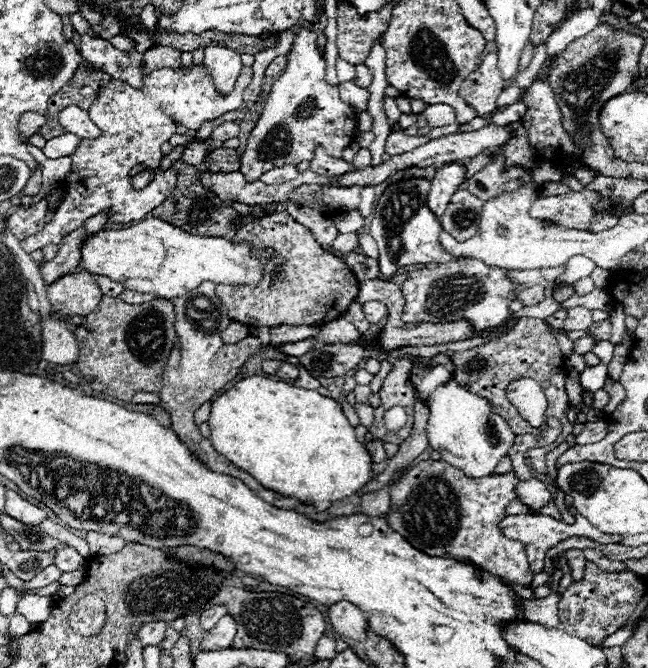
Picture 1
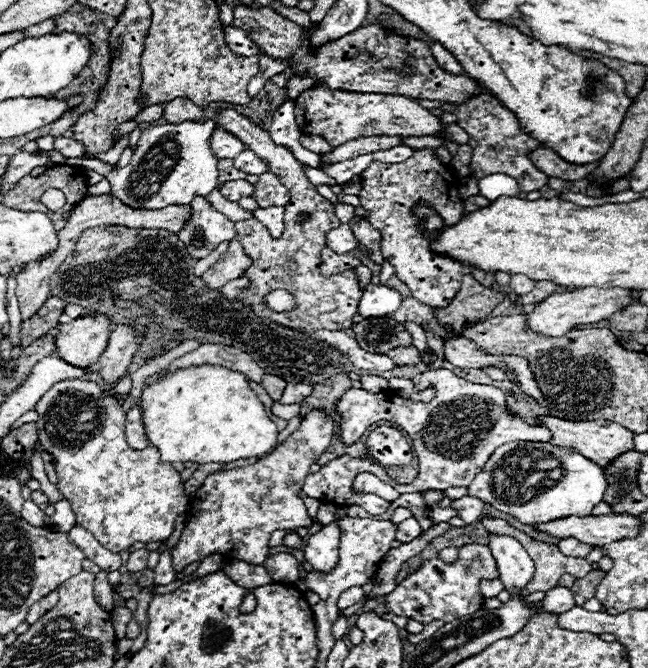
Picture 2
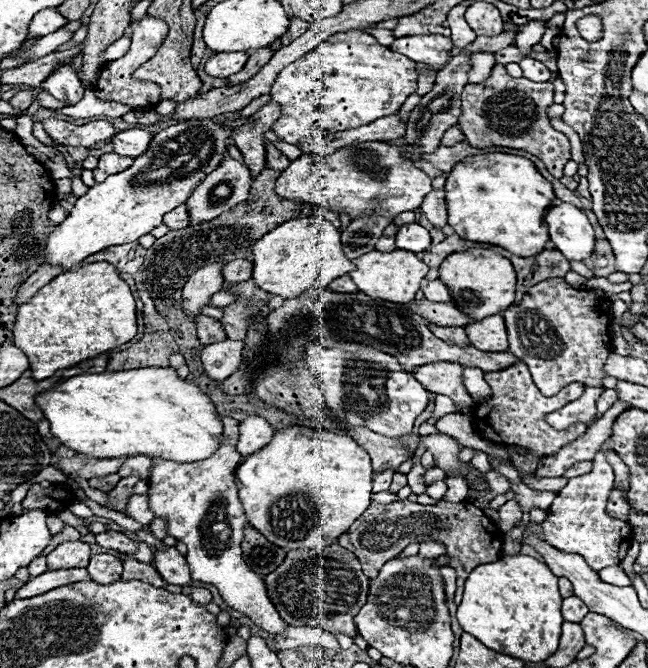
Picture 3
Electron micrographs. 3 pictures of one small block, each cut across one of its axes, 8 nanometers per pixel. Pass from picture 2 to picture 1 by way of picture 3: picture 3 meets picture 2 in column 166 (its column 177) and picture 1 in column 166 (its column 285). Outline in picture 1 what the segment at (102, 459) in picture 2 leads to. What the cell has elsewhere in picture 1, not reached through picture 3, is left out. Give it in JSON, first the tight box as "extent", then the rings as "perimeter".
{"extent":[138,620,168,646],"perimeter":[[[162,620],[142,624],[138,628],[138,640],[142,642],[142,646],[160,646],[160,642],[164,640],[166,628],[168,628],[168,622],[162,622]]]}

